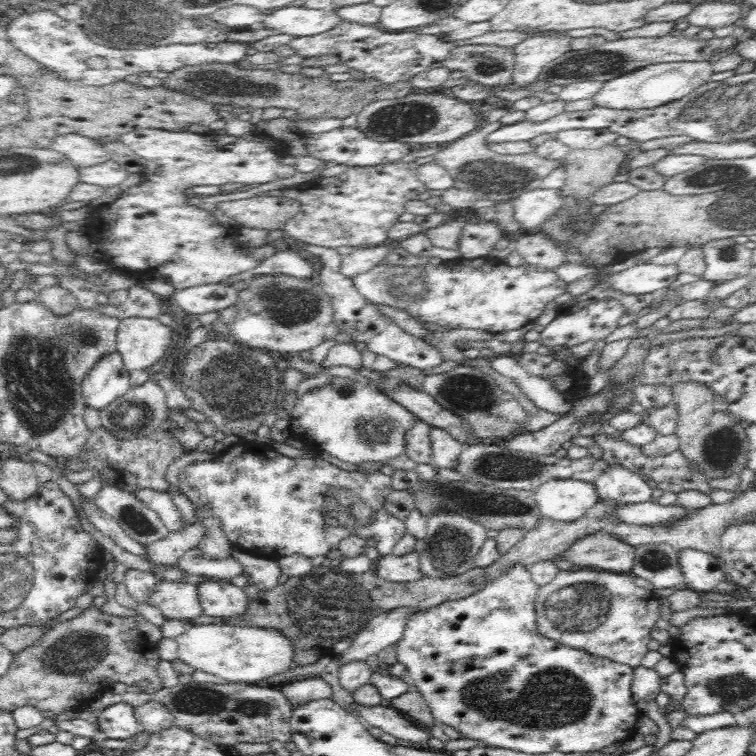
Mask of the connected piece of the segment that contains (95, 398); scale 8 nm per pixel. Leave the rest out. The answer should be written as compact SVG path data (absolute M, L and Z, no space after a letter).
M115 350L100 357L81 384L82 396L88 407L97 411L122 396L130 386L130 372L121 354Z

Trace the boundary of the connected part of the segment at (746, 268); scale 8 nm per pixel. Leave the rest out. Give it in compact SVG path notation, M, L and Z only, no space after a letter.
M714 239L702 245L701 249L706 263L702 280L713 284L746 276L754 266L751 259L753 250L733 239Z

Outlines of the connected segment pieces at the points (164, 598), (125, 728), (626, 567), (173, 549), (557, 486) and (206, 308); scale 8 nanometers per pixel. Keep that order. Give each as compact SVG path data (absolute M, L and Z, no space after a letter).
M159 580L149 605L160 609L165 619L194 621L203 616L196 590L195 583Z
M123 701L98 712L95 720L99 724L101 736L114 740L130 739L140 731L133 706Z
M602 530L573 543L562 559L572 563L573 569L591 568L617 573L629 573L633 567L635 548Z
M202 524L188 525L179 532L172 532L167 538L146 544L147 560L152 564L173 566L184 552L199 547L205 531Z
M574 479L548 480L535 492L539 512L554 522L576 522L600 501L593 483Z
M223 283L202 284L175 291L174 300L188 314L206 314L228 308L236 303L237 291Z

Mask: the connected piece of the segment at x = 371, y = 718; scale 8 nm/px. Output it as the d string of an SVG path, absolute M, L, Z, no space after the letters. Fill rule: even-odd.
M357 704L359 718L366 726L380 728L399 740L412 742L417 747L425 746L431 738L430 732L410 723L400 715L400 711L392 706L360 706Z

